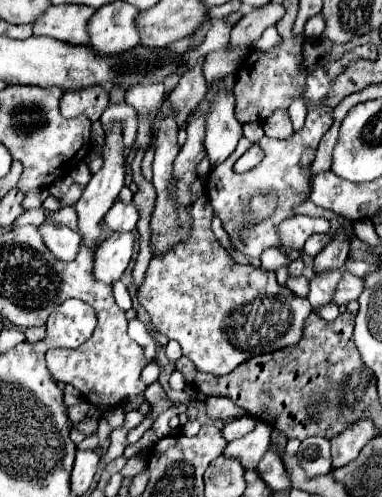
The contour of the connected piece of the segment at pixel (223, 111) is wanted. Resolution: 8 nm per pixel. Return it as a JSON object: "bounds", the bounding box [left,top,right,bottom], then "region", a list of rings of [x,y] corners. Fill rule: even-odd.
{"bounds":[205,79,243,165],"region":[[[213,79],[209,83],[213,95],[207,125],[205,125],[205,153],[211,165],[219,165],[233,151],[237,141],[243,137],[243,127],[233,115],[235,97],[227,91],[223,79]]]}

